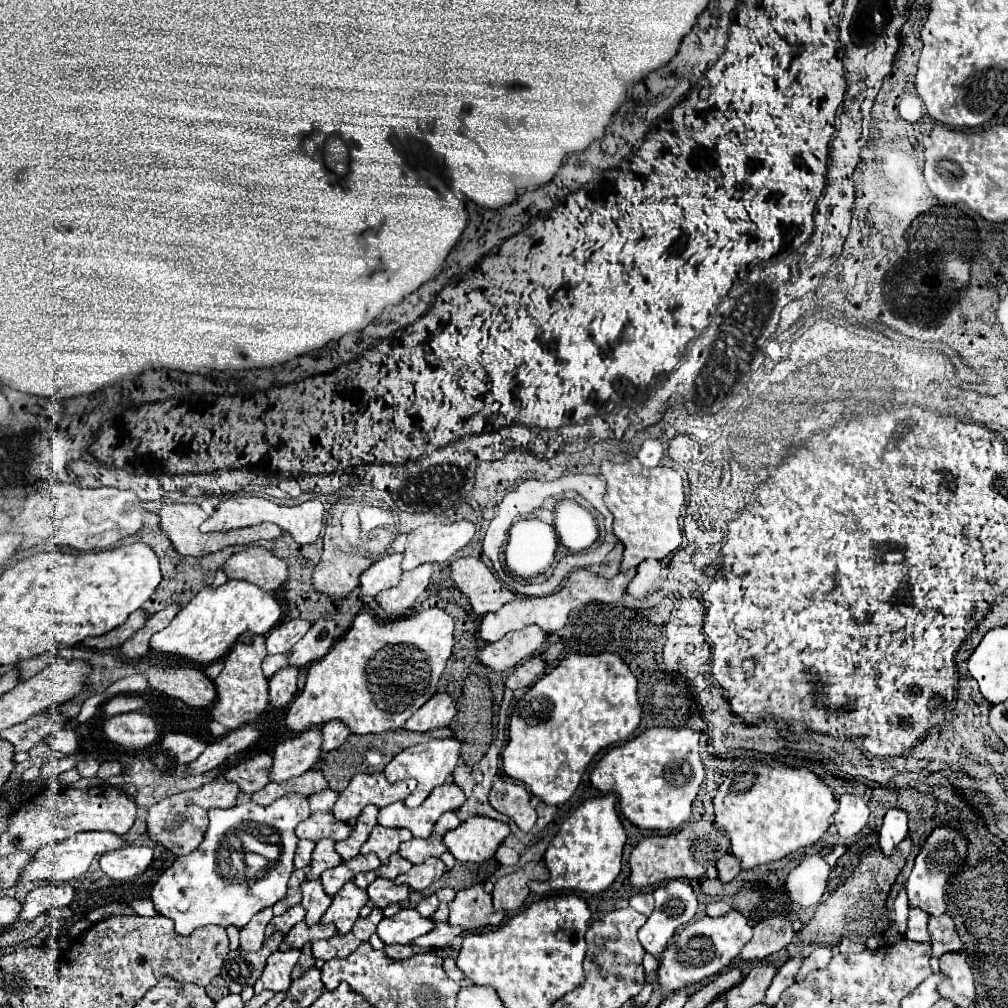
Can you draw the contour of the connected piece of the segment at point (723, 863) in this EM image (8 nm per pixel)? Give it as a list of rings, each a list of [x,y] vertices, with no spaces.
[[[724,854],[718,862],[716,862],[716,868],[718,868],[718,878],[722,882],[730,882],[734,880],[738,874],[740,874],[740,862],[738,858],[734,858],[734,854]]]

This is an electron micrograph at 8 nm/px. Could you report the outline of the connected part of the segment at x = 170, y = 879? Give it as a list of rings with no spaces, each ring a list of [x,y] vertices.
[[[296,792],[268,806],[258,806],[250,800],[226,810],[210,810],[210,824],[202,844],[194,852],[176,858],[158,878],[150,896],[156,912],[174,920],[176,932],[182,936],[208,924],[222,928],[230,924],[246,926],[256,912],[286,896],[298,844],[294,828],[308,814],[308,798]]]

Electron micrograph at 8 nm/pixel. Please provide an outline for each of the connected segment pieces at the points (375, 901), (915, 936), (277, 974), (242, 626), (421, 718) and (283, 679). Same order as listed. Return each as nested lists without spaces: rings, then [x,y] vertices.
[[[376,880],[372,882],[368,888],[368,904],[362,908],[360,916],[368,916],[372,912],[372,908],[386,908],[394,902],[402,902],[404,898],[408,898],[410,888],[406,884],[394,884],[392,880]]]
[[[910,906],[908,928],[906,928],[904,936],[914,940],[914,942],[928,942],[930,940],[930,934],[928,934],[928,914],[924,910],[918,910],[916,906]]]
[[[276,950],[274,954],[270,954],[266,968],[260,976],[260,980],[254,984],[254,992],[260,994],[262,990],[272,990],[272,992],[284,992],[290,988],[290,972],[294,968],[294,964],[298,962],[300,950]]]
[[[228,580],[218,588],[204,586],[164,630],[154,634],[150,646],[154,652],[176,654],[206,666],[208,662],[220,660],[240,634],[248,630],[252,630],[252,634],[268,634],[280,616],[282,610],[270,592],[244,580]]]
[[[436,692],[414,716],[406,722],[408,730],[428,732],[440,726],[448,726],[456,714],[456,700],[446,692]]]
[[[286,666],[270,678],[270,704],[272,706],[276,708],[286,706],[294,698],[296,678],[298,678],[298,668],[294,666]]]

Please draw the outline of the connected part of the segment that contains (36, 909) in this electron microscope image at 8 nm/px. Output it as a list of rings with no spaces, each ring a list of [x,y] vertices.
[[[68,882],[38,886],[36,890],[28,892],[28,896],[22,904],[20,920],[30,922],[42,912],[48,912],[52,908],[64,908],[72,902],[72,896],[74,896],[74,888]]]

